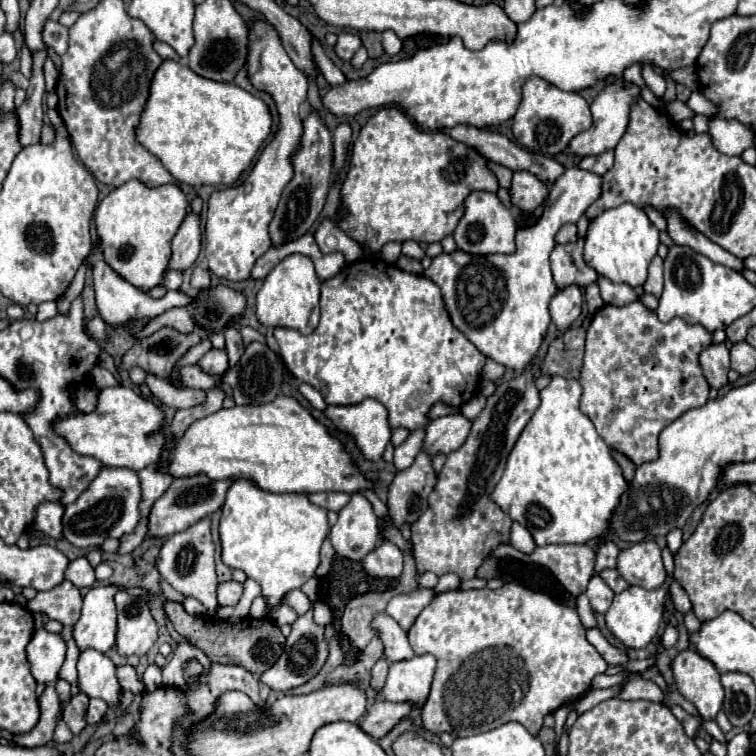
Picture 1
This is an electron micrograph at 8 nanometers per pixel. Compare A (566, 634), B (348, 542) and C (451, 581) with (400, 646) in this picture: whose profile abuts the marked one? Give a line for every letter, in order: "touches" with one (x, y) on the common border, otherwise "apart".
A: touches (409, 642)
B: apart
C: apart

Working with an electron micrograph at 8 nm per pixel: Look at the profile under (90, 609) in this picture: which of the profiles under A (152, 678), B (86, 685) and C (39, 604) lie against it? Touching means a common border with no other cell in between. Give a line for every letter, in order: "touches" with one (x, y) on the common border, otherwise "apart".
A: apart
B: touches (93, 648)
C: touches (79, 612)

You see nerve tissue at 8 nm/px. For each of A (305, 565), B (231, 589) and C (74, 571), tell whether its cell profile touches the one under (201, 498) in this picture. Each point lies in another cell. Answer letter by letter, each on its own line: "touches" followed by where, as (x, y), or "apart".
A: touches (225, 495)
B: apart
C: apart

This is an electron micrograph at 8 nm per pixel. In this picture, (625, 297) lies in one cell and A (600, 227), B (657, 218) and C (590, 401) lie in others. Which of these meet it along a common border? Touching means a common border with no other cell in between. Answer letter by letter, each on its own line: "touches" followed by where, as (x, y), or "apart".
A: touches (616, 282)
B: apart
C: touches (620, 306)

